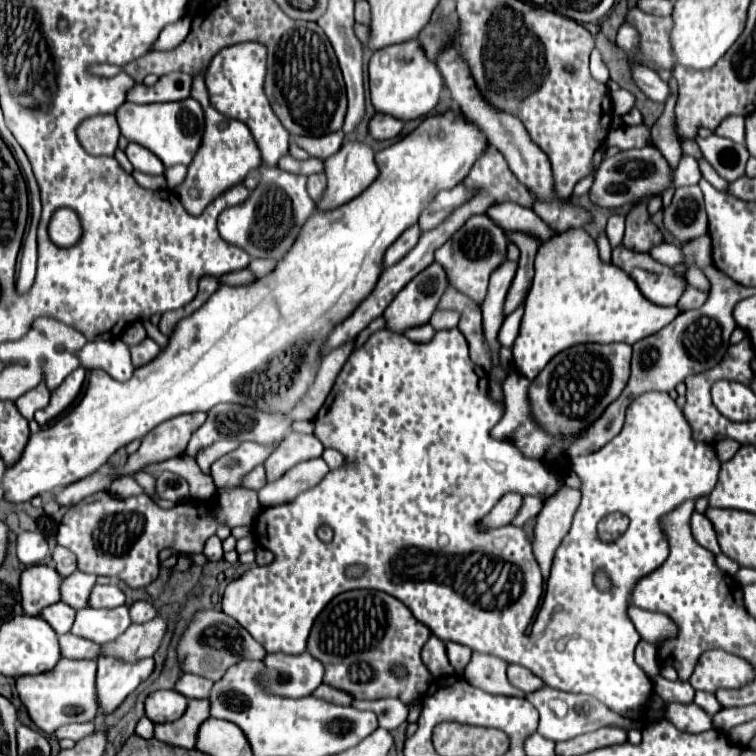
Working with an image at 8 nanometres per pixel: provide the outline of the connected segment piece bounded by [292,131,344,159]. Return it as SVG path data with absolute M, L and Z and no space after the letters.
M334 131L332 135L322 135L322 137L300 137L300 139L292 139L298 147L302 147L304 151L308 151L308 155L318 157L318 159L328 159L330 155L334 155L340 147L342 147L342 139L344 133L342 131Z

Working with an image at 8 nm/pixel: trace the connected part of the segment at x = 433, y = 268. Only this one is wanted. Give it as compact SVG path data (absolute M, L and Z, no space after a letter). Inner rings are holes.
M438 263L428 265L386 307L386 327L394 333L404 333L410 327L428 323L444 287L448 287L444 269Z

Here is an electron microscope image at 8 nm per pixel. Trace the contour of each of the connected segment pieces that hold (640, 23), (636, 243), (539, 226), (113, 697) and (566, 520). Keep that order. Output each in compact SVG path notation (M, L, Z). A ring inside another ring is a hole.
M638 7L630 9L624 17L624 23L632 23L636 31L640 31L640 51L644 51L644 59L652 63L650 69L672 71L676 67L676 59L672 59L672 45L670 45L670 31L672 31L672 17L654 17L642 13Z
M636 203L630 213L626 215L626 233L622 245L628 247L630 251L640 251L640 253L650 253L652 247L662 245L664 235L660 229L650 221L648 213L648 203Z
M500 203L500 207L488 207L486 215L492 217L506 231L512 229L532 233L540 241L548 241L550 237L554 237L554 233L542 223L542 219L532 209L520 207L516 203Z
M112 657L98 659L96 675L96 699L104 715L118 709L118 705L154 671L154 659L142 659L138 663L126 663Z
M564 485L544 501L534 531L534 557L540 565L544 579L548 579L550 575L554 551L570 531L572 517L576 513L576 507L580 505L580 497L582 495L578 489Z

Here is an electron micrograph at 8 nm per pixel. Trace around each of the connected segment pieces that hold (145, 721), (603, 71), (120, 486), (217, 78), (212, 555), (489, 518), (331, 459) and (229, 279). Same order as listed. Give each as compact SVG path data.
M142 717L142 719L138 721L138 725L136 725L136 733L138 733L140 737L146 737L146 739L154 737L154 723L152 723L148 717Z
M594 47L592 53L590 53L590 71L592 71L592 75L594 75L596 79L600 79L602 83L608 81L608 69L606 69L606 65L604 65L604 61L602 61L602 55L600 55L600 51L598 51L596 47Z
M120 477L120 479L116 479L116 481L112 483L110 493L116 495L118 499L126 499L126 497L130 497L130 495L142 495L144 489L142 489L132 477Z
M238 43L222 49L206 71L206 87L210 93L210 103L216 111L226 117L238 119L248 125L266 165L274 167L282 155L288 153L290 135L274 115L266 95L264 95L264 77L266 77L266 47L260 43Z
M212 535L208 539L208 543L204 545L204 551L202 553L206 555L208 561L220 561L222 559L222 541L216 535Z
M516 493L504 495L504 499L500 499L500 503L496 503L496 507L492 507L492 511L484 519L480 519L480 531L508 525L516 515L516 511L520 509L520 503L522 503L520 495Z
M326 449L322 453L322 459L328 463L330 469L336 469L336 467L344 467L344 455L336 451L336 449Z
M242 269L242 271L218 277L218 285L224 285L224 283L226 285L244 285L244 283L250 283L252 279L254 279L254 275L248 269Z

